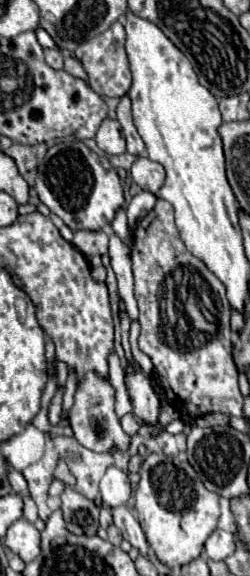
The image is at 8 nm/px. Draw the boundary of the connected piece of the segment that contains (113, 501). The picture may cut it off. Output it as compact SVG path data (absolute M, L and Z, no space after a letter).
M112 466L100 480L100 498L104 508L116 508L126 504L130 498L130 492L132 488L130 488L128 474L118 470L116 466Z

